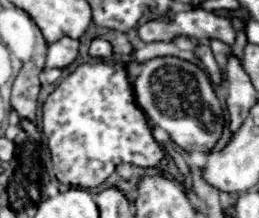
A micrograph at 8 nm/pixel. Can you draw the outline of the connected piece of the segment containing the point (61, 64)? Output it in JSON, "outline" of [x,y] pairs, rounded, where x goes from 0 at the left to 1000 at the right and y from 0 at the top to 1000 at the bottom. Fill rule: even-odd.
{"outline":[[[232,174],[224,193],[193,202],[178,257],[178,312],[255,312],[293,275],[301,220],[309,220],[309,183],[286,174]]]}

